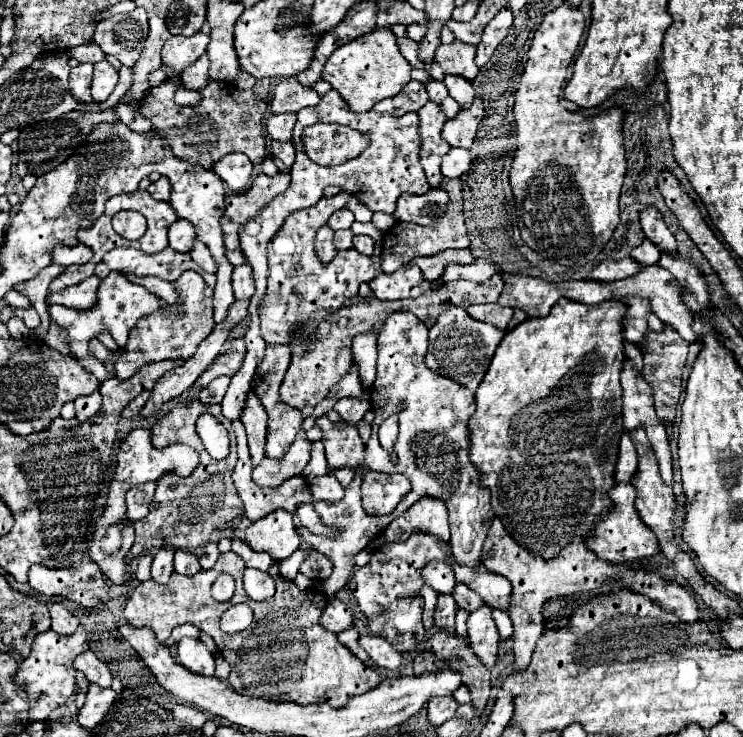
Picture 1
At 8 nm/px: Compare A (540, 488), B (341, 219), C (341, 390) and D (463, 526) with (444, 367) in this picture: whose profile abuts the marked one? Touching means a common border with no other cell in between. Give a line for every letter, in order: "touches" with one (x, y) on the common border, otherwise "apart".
A: touches (489, 363)
B: apart
C: apart
D: touches (439, 373)

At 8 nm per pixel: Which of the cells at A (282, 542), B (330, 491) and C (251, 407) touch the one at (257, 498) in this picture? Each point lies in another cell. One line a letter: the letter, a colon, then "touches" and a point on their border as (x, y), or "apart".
A: touches (283, 510)
B: touches (311, 494)
C: touches (248, 442)

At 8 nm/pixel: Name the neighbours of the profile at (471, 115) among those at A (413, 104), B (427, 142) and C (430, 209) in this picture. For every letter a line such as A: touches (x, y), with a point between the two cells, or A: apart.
A: apart
B: touches (443, 137)
C: apart

